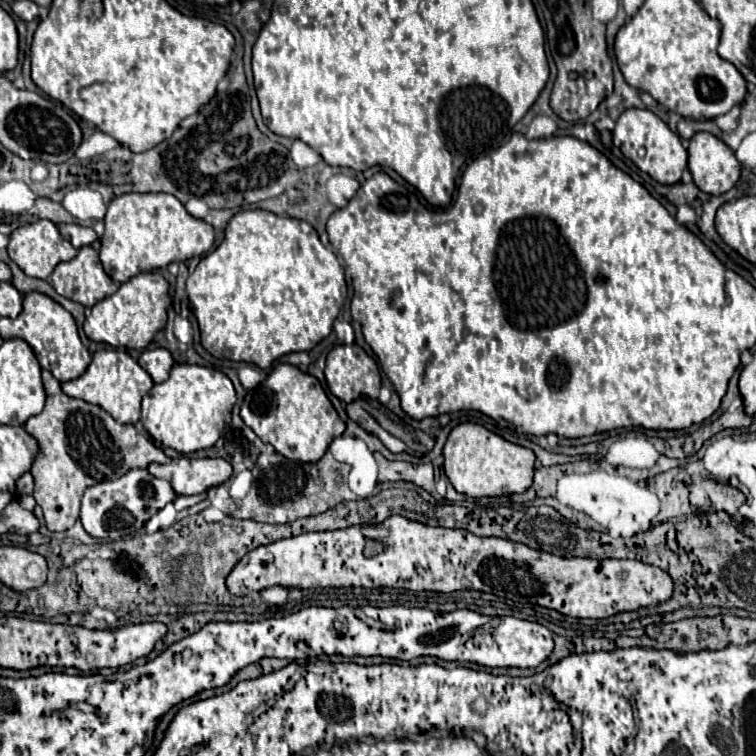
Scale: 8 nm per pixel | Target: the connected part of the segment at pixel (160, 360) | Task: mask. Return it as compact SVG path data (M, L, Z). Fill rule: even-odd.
M153 348L153 350L145 350L139 356L139 364L143 370L149 372L153 382L165 382L169 378L173 358L165 348Z

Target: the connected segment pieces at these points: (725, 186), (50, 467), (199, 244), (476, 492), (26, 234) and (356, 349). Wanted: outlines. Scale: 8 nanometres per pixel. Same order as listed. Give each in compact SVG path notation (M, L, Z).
M697 132L689 142L689 170L699 190L719 196L737 184L741 164L733 150L711 132Z
M43 370L43 384L47 392L45 410L25 422L25 430L39 444L31 466L35 478L33 498L43 508L45 526L51 532L65 532L79 518L85 488L97 482L117 480L131 468L147 468L151 462L165 464L169 458L133 424L119 424L103 408L67 396L49 370Z
M123 194L111 200L105 214L105 234L101 238L101 264L105 272L119 284L133 276L171 262L183 262L203 256L214 245L215 233L211 224L193 218L185 206L171 194Z
M467 422L455 426L449 434L449 440L445 442L443 458L445 458L443 468L453 488L473 498L509 496L525 492L533 484L533 464L535 464L533 450L511 444L479 424Z
M37 220L33 224L27 224L27 226L21 226L17 228L11 236L9 236L9 246L7 246L7 252L9 252L9 258L27 274L27 276L33 276L33 278L41 278L41 280L47 280L53 272L53 268L59 264L59 262L65 262L65 260L73 260L77 256L77 250L69 244L69 240L65 240L57 226L51 222L51 220Z
M357 344L335 346L327 354L327 388L343 402L357 398L377 400L381 376L377 362Z

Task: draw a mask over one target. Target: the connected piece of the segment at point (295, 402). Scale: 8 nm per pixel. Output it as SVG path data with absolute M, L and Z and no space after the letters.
M277 364L257 388L245 394L241 418L263 442L271 444L279 454L289 460L301 460L309 464L321 460L331 440L345 432L345 422L331 406L319 380L291 364Z

